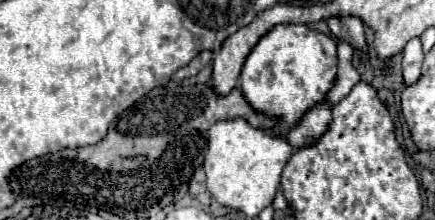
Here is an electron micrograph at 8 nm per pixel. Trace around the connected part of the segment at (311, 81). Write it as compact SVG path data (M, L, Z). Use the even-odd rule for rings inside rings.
M280 23L274 25L248 53L238 77L238 87L256 111L278 117L278 125L288 129L328 93L336 79L336 69L338 53L334 37L320 33L310 25Z

